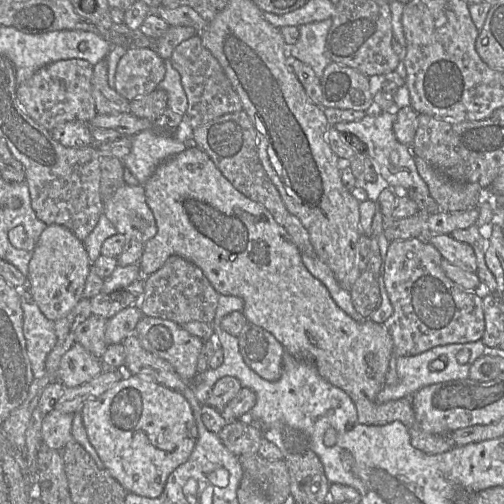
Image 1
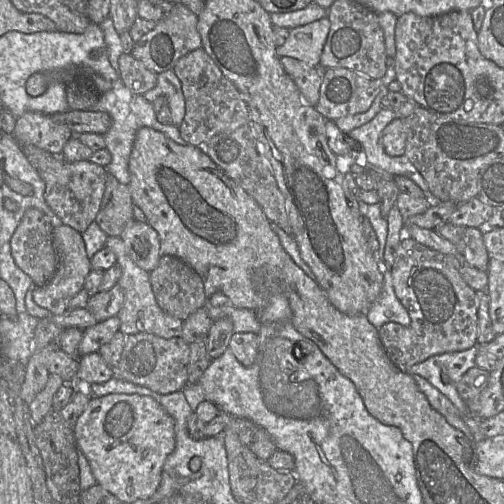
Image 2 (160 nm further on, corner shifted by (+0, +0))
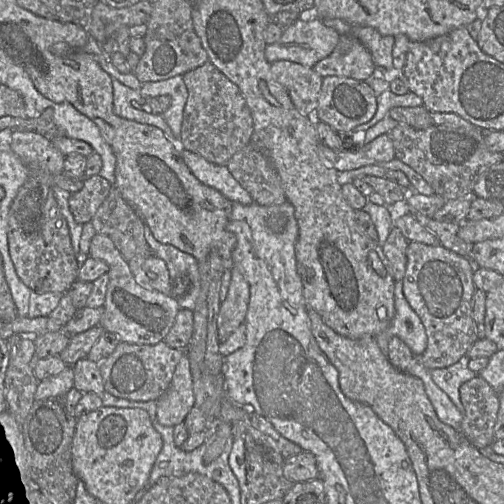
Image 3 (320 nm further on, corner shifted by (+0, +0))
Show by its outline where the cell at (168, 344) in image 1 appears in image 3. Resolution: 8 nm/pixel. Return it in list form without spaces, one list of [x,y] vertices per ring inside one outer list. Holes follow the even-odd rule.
[[[120,341],[114,352],[99,363],[104,390],[127,400],[157,401],[169,388],[176,366],[185,354],[184,351],[171,348],[164,341],[154,345]]]

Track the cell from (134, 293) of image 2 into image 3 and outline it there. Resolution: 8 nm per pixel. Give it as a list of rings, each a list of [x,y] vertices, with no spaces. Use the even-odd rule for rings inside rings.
[[[97,233],[91,239],[88,256],[104,261],[109,267],[109,282],[99,324],[104,331],[112,332],[119,341],[131,344],[154,345],[163,341],[180,309],[177,299],[140,286],[132,275],[128,262],[107,235]]]

